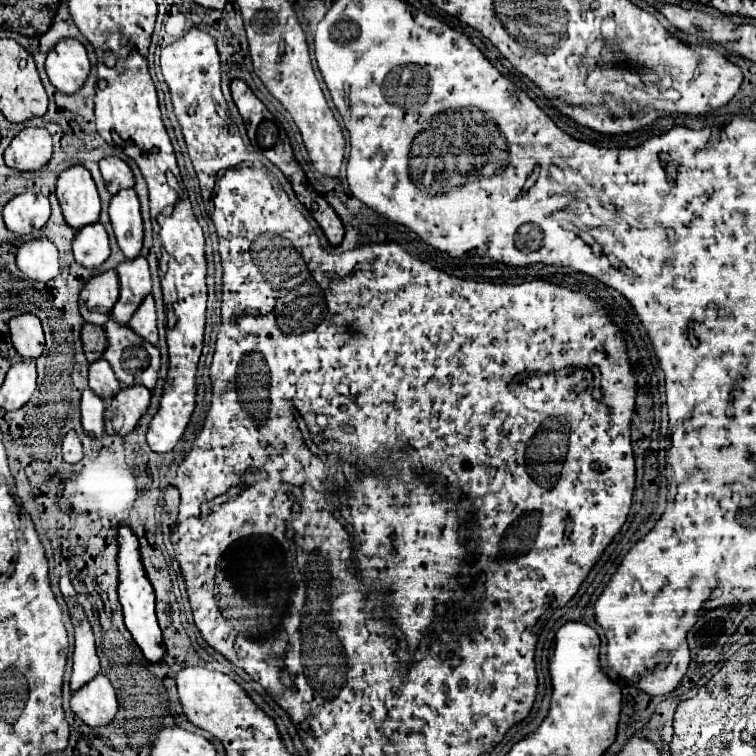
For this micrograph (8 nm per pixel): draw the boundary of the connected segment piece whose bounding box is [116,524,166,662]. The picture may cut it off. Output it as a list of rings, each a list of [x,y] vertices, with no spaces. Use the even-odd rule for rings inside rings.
[[[120,524],[118,526],[118,534],[116,534],[116,542],[118,542],[118,570],[120,570],[120,582],[118,582],[118,600],[124,608],[124,622],[126,628],[130,630],[134,642],[140,646],[140,650],[144,652],[144,656],[150,662],[160,662],[164,656],[164,640],[162,640],[162,632],[156,620],[156,600],[154,600],[154,588],[146,576],[146,570],[142,566],[140,560],[140,544],[136,534],[132,532],[132,528],[128,524]]]

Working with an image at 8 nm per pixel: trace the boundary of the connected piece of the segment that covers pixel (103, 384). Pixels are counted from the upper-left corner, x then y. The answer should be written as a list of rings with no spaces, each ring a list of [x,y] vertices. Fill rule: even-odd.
[[[104,358],[90,364],[88,376],[90,376],[90,388],[94,392],[98,392],[98,396],[102,396],[104,402],[110,402],[114,392],[118,392],[118,388],[120,388],[118,378],[114,376],[110,364]]]

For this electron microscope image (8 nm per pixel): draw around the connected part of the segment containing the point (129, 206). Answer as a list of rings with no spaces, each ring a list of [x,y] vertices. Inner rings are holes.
[[[134,188],[120,190],[118,194],[112,196],[108,214],[118,246],[122,248],[126,258],[138,256],[142,250],[142,216]]]

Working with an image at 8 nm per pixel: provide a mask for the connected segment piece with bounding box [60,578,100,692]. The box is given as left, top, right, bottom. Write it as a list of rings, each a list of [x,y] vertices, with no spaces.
[[[60,578],[60,590],[68,604],[72,626],[74,626],[74,638],[76,638],[74,640],[74,656],[72,656],[74,670],[72,670],[72,678],[70,678],[70,688],[72,688],[72,692],[76,692],[78,688],[82,688],[82,684],[86,684],[88,680],[92,680],[98,674],[100,660],[96,654],[92,626],[86,620],[86,614],[84,614],[82,606],[78,604],[74,586],[70,584],[68,578]]]

